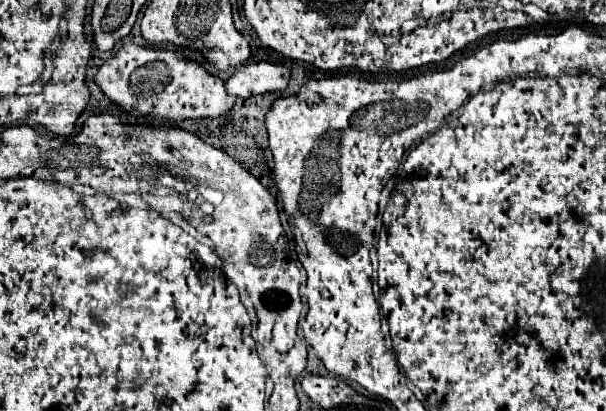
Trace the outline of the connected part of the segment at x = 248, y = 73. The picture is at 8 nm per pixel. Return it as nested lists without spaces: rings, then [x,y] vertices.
[[[270,61],[246,63],[234,71],[226,81],[226,91],[230,95],[248,99],[252,95],[262,95],[266,91],[286,89],[290,71],[284,65],[274,65]]]

